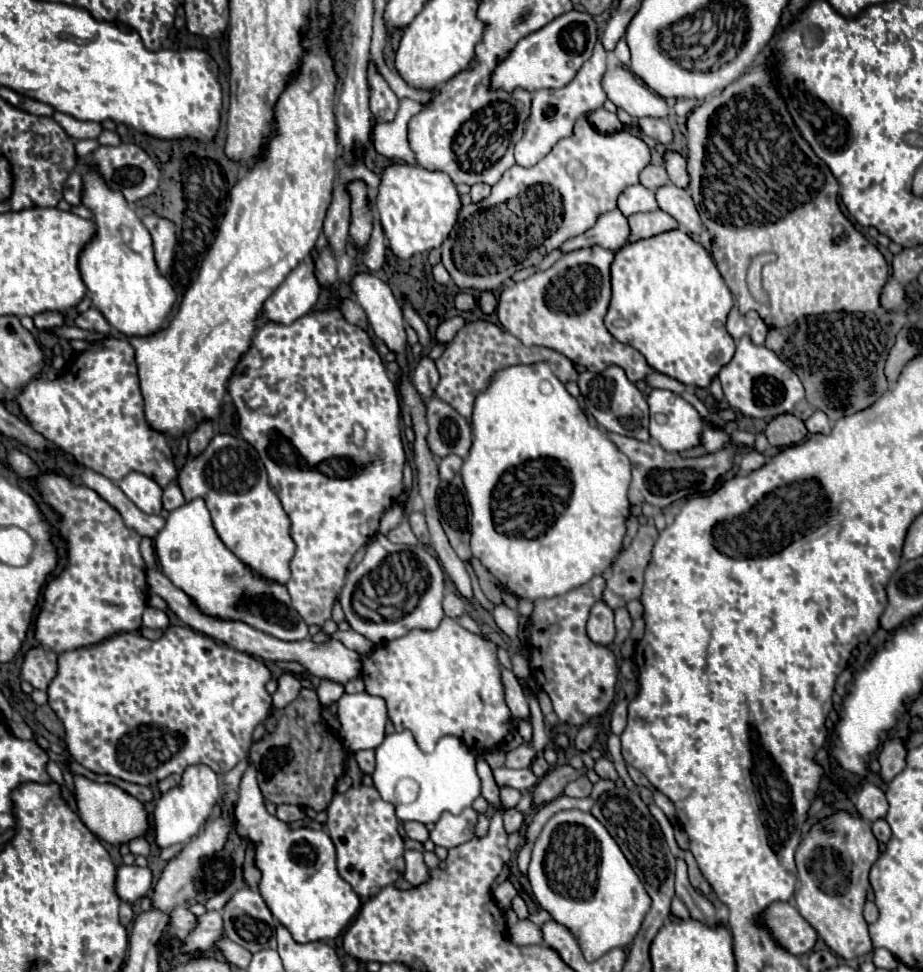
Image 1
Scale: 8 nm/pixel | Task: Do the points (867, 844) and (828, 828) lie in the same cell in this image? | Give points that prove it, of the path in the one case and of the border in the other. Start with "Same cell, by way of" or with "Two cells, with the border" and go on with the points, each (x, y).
Same cell, by way of (853, 832)

